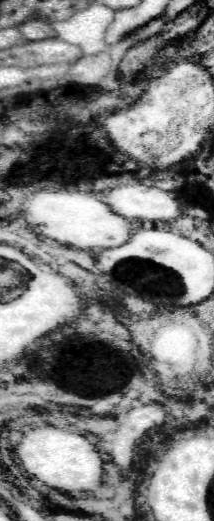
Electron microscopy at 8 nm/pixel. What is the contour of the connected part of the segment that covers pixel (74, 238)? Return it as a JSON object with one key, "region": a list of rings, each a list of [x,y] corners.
{"region":[[[41,190],[35,192],[27,206],[27,222],[31,224],[33,232],[43,238],[53,238],[67,246],[79,250],[105,250],[113,246],[121,246],[129,240],[133,232],[133,222],[115,214],[105,202],[101,202],[93,192],[77,192],[77,190]]]}

